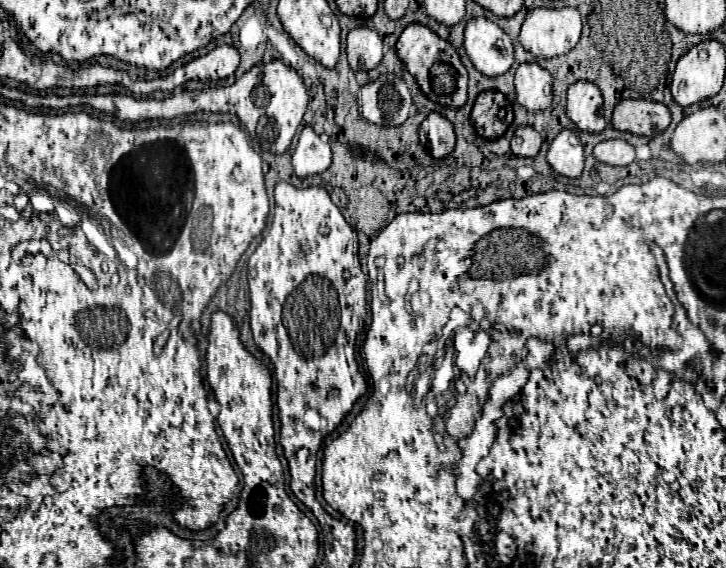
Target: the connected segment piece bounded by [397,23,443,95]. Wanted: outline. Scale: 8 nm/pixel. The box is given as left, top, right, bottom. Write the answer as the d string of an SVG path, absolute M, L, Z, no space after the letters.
M417 23L407 25L397 41L399 59L425 95L431 95L431 87L427 87L427 71L431 69L431 63L439 59L439 51L443 51L443 39L429 27Z

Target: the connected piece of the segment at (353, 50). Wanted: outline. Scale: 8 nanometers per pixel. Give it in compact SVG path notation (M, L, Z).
M357 27L347 35L347 59L351 69L371 71L383 59L383 39L369 27Z

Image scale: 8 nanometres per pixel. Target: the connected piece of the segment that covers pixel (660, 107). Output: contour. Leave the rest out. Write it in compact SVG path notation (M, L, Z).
M625 99L613 111L613 127L635 135L653 137L663 133L671 123L671 113L663 103L651 103L645 99Z

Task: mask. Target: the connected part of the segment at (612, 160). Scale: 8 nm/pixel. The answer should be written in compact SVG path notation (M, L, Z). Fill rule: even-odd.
M609 139L595 145L593 155L607 165L631 165L635 161L635 147L623 139Z

